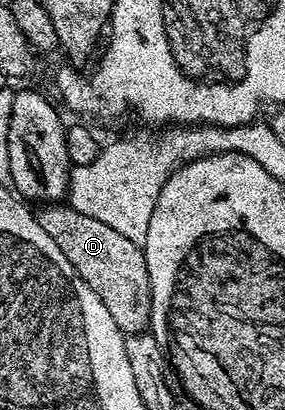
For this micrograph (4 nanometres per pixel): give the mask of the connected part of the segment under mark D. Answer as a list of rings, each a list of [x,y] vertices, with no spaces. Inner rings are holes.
[[[45,204],[36,211],[35,217],[39,228],[59,244],[59,252],[71,260],[71,268],[79,272],[79,276],[89,285],[91,292],[103,300],[107,312],[111,312],[111,320],[121,329],[122,334],[140,334],[149,325],[149,313],[151,312],[151,296],[149,295],[149,277],[147,276],[147,260],[142,247],[127,240],[122,233],[115,232],[108,224],[103,224],[94,217],[83,216],[75,208],[68,204]]]

